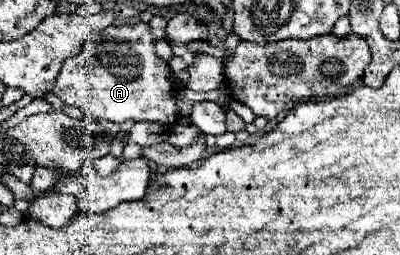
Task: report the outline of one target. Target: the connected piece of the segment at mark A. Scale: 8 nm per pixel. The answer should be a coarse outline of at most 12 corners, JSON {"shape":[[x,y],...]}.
{"shape":[[144,22],[108,26],[52,92],[88,120],[176,124]]}

